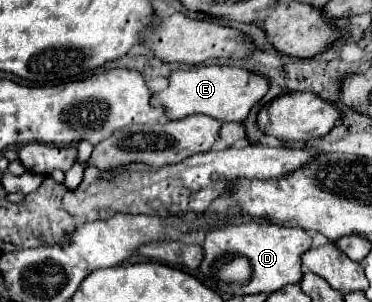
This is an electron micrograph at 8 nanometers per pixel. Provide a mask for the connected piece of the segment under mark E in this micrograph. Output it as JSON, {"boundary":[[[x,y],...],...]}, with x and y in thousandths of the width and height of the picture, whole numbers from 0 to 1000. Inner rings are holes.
{"boundary":[[[535,219],[513,232],[470,232],[454,245],[454,285],[438,305],[417,305],[406,325],[406,351],[438,351],[444,384],[454,397],[497,391],[513,377],[556,377],[589,404],[653,404],[669,377],[669,364],[718,311],[723,265],[712,252],[691,252],[675,238],[659,238],[648,225],[621,219]]]}

